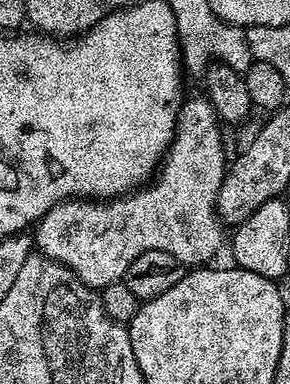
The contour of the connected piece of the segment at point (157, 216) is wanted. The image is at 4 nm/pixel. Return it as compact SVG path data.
M207 97L192 98L183 103L180 107L180 118L176 121L176 135L172 138L172 145L169 146L167 154L164 155L154 177L143 188L134 190L130 194L125 194L119 198L109 198L107 200L85 200L83 198L70 198L66 202L59 202L54 208L50 208L50 212L46 212L46 216L42 216L40 221L34 227L34 246L43 257L54 260L58 264L62 264L70 270L78 278L82 280L82 284L93 288L103 288L121 281L126 272L126 268L130 268L130 264L134 264L134 260L138 260L138 256L142 256L146 252L170 252L170 256L174 256L174 260L178 260L185 268L200 268L208 262L220 250L220 245L225 245L226 233L225 227L222 225L220 217L216 215L216 201L218 200L218 188L222 188L222 180L226 173L226 157L224 158L224 138L220 135L222 131L222 123L217 118L212 105L208 103Z

